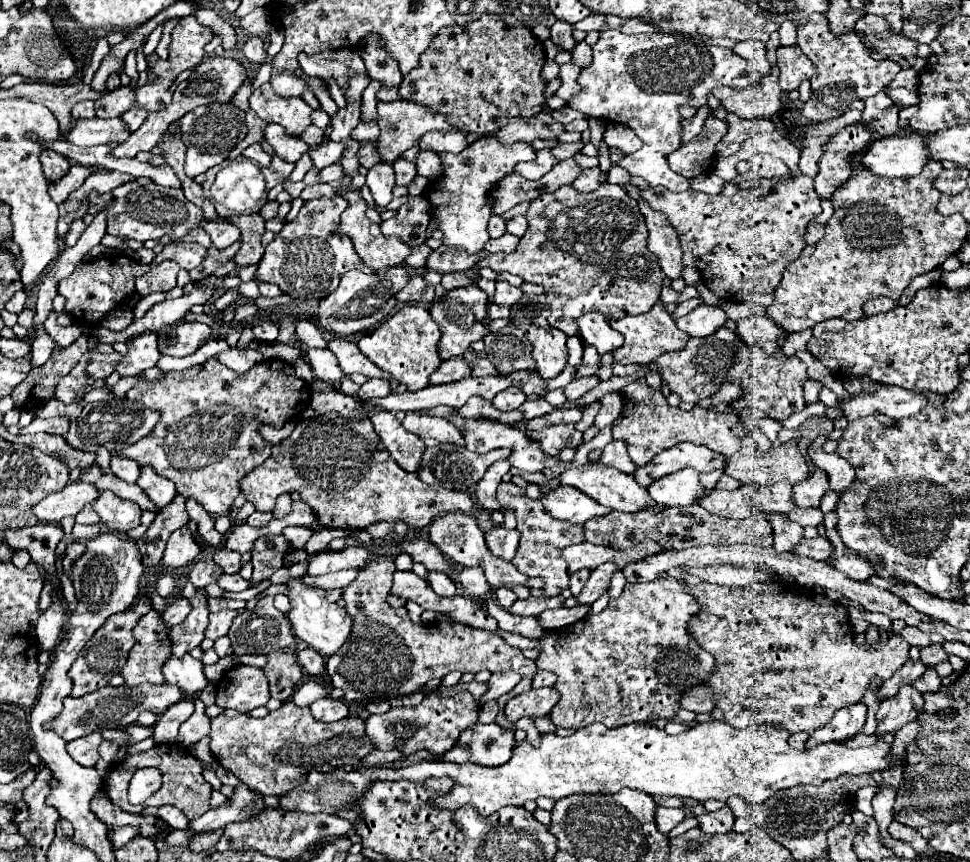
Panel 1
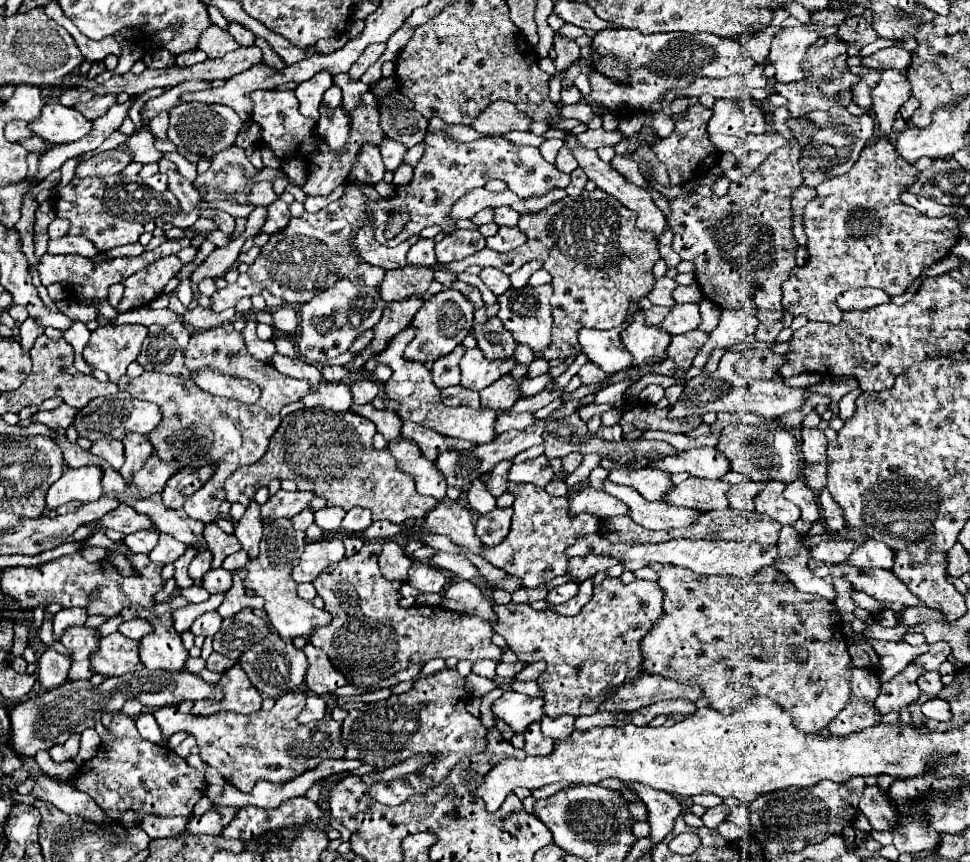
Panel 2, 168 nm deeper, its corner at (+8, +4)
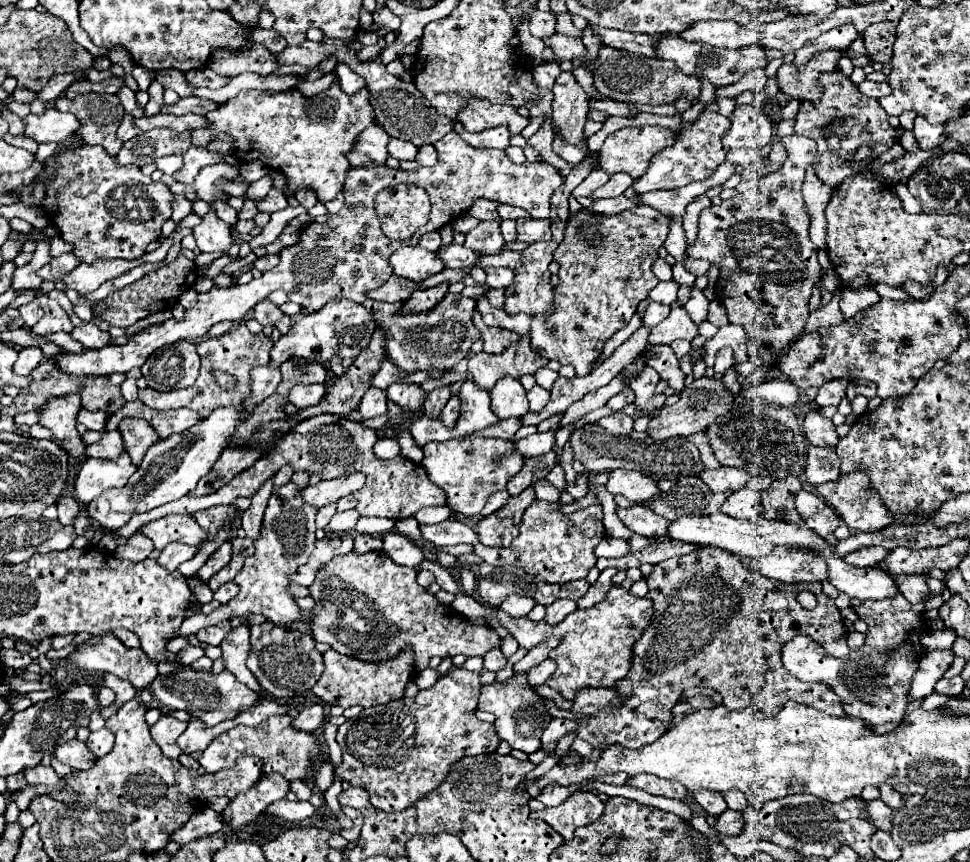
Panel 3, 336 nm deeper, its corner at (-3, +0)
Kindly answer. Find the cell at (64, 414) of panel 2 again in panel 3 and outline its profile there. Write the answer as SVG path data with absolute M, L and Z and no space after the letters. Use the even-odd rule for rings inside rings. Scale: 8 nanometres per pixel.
M80 409L78 413L78 423L86 425L88 429L94 429L94 431L104 431L106 427L106 419L108 419L108 413L106 411L88 411L88 409Z

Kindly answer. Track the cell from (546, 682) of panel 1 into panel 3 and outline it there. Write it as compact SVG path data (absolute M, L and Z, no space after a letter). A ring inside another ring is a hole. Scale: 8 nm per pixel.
M544 659L540 665L536 665L536 667L532 667L532 669L528 671L528 683L534 685L534 687L538 687L538 685L546 683L546 679L548 679L554 671L556 671L556 663L554 663L552 659Z

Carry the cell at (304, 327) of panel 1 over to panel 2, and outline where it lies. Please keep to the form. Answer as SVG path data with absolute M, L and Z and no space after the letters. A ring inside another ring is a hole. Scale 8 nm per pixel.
M281 307L281 309L275 309L271 315L273 315L273 323L275 323L277 329L281 329L285 333L291 333L291 335L297 333L297 329L299 329L299 317L297 317L295 309Z

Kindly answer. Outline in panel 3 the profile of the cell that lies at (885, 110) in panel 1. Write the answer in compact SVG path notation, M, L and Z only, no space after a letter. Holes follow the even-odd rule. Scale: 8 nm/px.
M864 81L858 85L860 93L868 95L868 97L874 97L874 99L880 99L884 95L890 93L890 85L888 83L874 83L874 81Z

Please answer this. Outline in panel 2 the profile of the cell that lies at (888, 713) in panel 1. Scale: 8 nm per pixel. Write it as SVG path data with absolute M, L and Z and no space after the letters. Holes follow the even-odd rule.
M907 665L899 675L895 675L891 681L881 685L881 693L875 699L875 709L881 715L887 713L899 713L901 709L909 707L919 695L919 687L917 687L917 677L919 677L921 669L913 669L913 665Z

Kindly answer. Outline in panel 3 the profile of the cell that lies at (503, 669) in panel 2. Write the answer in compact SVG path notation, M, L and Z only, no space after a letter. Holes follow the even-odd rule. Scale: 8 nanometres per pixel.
M548 639L548 641L542 641L540 645L536 645L536 649L530 649L530 651L514 665L514 671L528 671L530 667L536 667L538 663L542 663L542 661L548 657L550 649L558 645L558 641L560 641L560 639Z

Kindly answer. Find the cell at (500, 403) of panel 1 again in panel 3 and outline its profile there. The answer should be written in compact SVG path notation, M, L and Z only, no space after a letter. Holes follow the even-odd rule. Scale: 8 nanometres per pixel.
M502 377L502 379L498 379L496 385L490 391L490 399L492 399L490 409L500 419L522 417L524 413L528 413L526 391L520 385L520 381L514 379L514 377Z

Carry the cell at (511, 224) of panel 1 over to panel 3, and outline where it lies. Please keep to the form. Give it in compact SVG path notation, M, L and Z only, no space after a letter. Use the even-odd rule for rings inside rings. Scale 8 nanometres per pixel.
M498 205L498 215L500 219L520 219L520 217L528 217L528 211L526 209L520 209L520 207L514 207L514 205Z

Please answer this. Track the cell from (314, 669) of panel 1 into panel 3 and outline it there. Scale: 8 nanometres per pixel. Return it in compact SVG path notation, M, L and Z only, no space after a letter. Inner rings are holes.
M406 647L396 657L388 661L360 661L354 657L346 657L336 651L324 653L324 673L314 685L314 693L328 705L340 705L342 709L348 709L352 705L360 707L372 707L380 703L388 703L392 699L402 699L406 685L414 679L416 667L414 667L414 651Z

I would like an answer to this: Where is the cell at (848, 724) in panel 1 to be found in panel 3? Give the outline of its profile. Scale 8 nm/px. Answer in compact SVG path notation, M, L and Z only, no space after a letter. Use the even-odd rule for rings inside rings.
M928 579L928 595L916 605L906 601L900 591L894 597L880 601L850 599L850 607L868 625L866 641L860 649L852 649L848 657L840 659L828 655L820 643L812 641L812 637L796 635L784 645L782 663L800 681L828 685L842 699L846 715L854 715L868 721L868 725L876 725L876 733L892 731L904 721L910 681L918 669L918 661L926 653L920 643L920 637L930 629L924 605L930 597L942 595L944 589L944 581Z

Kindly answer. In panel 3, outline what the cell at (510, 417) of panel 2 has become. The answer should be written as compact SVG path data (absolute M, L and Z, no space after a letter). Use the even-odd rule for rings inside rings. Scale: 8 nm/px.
M506 419L506 421L498 421L496 425L490 425L488 429L478 431L478 433L482 433L484 437L502 437L502 439L510 439L518 429L520 429L520 421L518 421L518 419Z

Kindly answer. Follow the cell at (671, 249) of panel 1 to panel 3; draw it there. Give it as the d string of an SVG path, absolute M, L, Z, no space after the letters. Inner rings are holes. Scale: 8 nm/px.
M562 71L552 91L554 91L552 101L554 129L558 129L566 141L574 145L584 145L582 127L588 115L588 97L584 89L578 85L578 81L570 71Z

